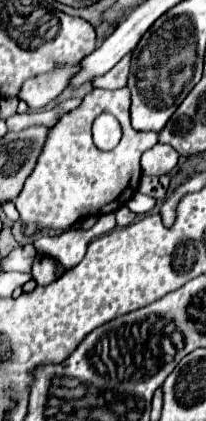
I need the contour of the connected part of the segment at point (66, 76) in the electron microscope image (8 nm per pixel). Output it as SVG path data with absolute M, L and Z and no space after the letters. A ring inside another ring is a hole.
M80 63L76 65L62 65L54 67L52 71L44 75L36 75L34 79L28 79L18 93L18 99L28 105L28 109L42 109L50 101L54 101L68 85L70 79L80 71Z

